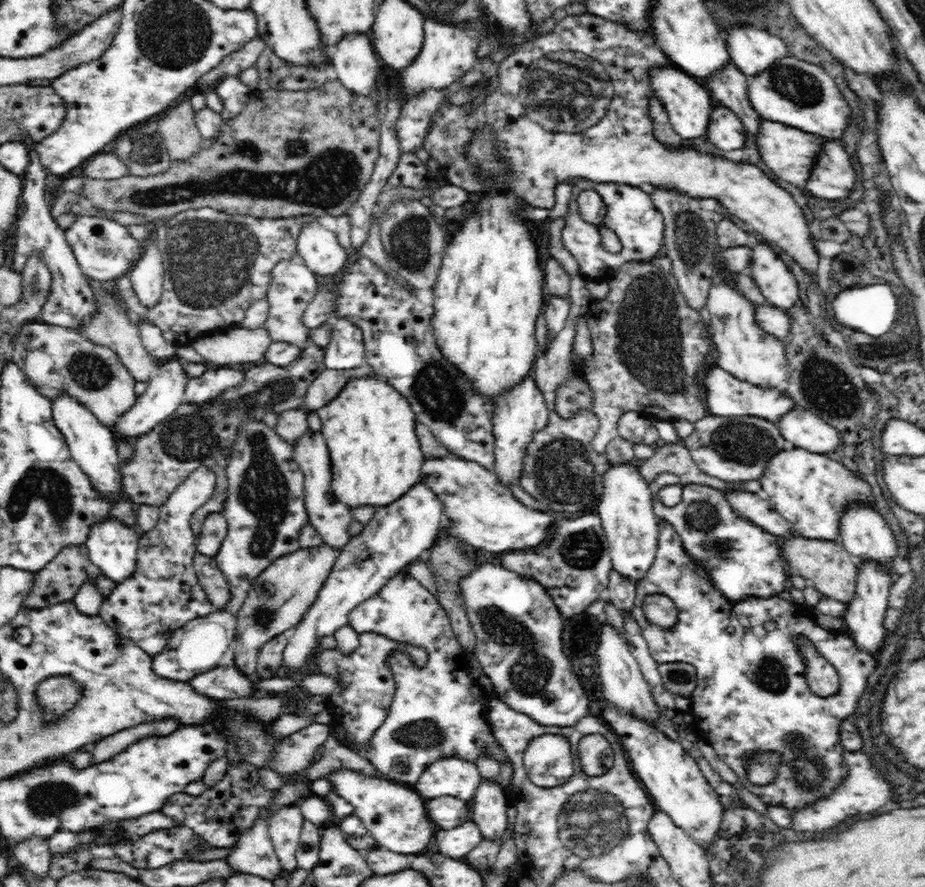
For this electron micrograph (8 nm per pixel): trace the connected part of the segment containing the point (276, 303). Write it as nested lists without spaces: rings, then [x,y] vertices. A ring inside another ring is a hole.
[[[296,252],[286,260],[279,261],[271,270],[271,283],[267,288],[269,308],[265,322],[272,341],[294,344],[298,348],[306,348],[311,342],[308,327],[302,325],[302,314],[314,300],[322,284],[318,277],[305,265],[305,260]]]

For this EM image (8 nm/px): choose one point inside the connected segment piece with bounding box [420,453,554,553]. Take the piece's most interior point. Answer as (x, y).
(481, 512)

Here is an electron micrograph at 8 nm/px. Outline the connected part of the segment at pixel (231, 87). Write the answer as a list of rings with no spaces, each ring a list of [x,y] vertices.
[[[225,77],[216,84],[215,92],[224,103],[224,110],[220,114],[223,120],[235,118],[249,100],[253,88],[244,85],[239,77]]]

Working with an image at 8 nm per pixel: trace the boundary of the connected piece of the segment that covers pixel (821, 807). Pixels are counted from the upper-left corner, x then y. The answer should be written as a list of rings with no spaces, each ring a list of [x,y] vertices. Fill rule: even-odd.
[[[846,752],[846,766],[850,768],[850,776],[846,776],[846,784],[842,788],[834,788],[834,796],[830,800],[818,800],[814,808],[802,808],[800,810],[788,811],[792,828],[798,832],[830,832],[836,828],[844,818],[856,816],[856,814],[870,814],[872,810],[884,806],[892,798],[892,788],[890,784],[882,778],[884,772],[878,772],[872,766],[872,760],[868,754],[856,754],[856,752]]]

